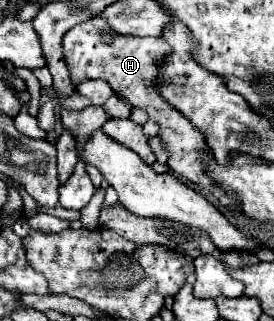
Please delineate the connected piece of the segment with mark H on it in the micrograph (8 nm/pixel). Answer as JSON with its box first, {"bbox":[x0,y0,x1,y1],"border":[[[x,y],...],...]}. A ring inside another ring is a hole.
{"bbox":[64,19,240,211],"border":[[[88,19],[84,23],[78,23],[74,29],[70,29],[64,35],[64,59],[66,65],[70,69],[70,77],[72,83],[82,81],[82,79],[102,79],[106,81],[114,93],[122,95],[126,101],[130,101],[134,107],[144,109],[148,113],[148,119],[158,123],[158,137],[164,145],[164,149],[168,151],[168,167],[180,175],[182,179],[188,179],[204,189],[210,189],[212,195],[228,209],[232,211],[240,211],[238,203],[234,199],[228,199],[228,195],[220,189],[216,189],[216,185],[212,185],[212,181],[208,179],[208,175],[204,173],[204,165],[200,159],[200,151],[208,149],[204,137],[200,137],[192,123],[186,117],[180,117],[180,113],[176,113],[172,109],[172,105],[168,105],[166,101],[162,101],[162,97],[158,93],[154,93],[152,85],[154,85],[154,77],[158,75],[158,61],[168,53],[168,45],[166,41],[162,41],[160,37],[118,37],[114,35],[114,43],[112,45],[104,45],[100,41],[100,33],[102,31],[110,31],[108,25],[104,25],[104,21],[100,19]]]}

